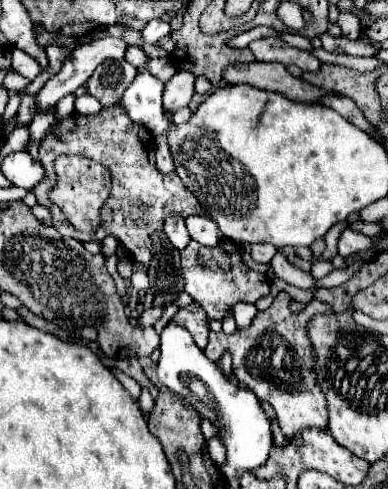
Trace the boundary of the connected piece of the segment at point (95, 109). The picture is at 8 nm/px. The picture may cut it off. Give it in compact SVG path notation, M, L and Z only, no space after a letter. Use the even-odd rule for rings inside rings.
M84 94L84 96L78 96L76 98L74 110L76 112L82 112L82 114L98 114L102 110L102 104L98 104L98 100L94 96Z

